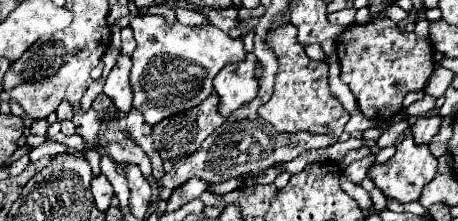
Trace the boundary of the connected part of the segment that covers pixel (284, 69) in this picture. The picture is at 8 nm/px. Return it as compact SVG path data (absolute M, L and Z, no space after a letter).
M281 23L271 31L271 49L277 55L279 71L275 79L275 93L269 103L259 109L259 117L269 121L281 133L321 133L321 135L335 135L339 137L349 121L349 113L343 109L339 99L331 93L327 83L327 63L325 61L311 61L307 59L301 43L297 41L295 25Z

